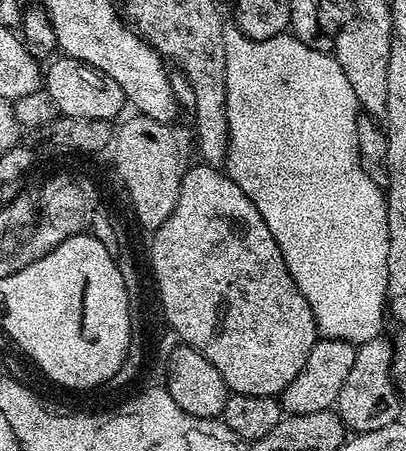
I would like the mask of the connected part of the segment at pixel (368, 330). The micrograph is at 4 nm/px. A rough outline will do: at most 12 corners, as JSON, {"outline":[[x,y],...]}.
{"outline":[[224,26],[226,172],[321,338],[386,322],[384,189],[331,52]]}

